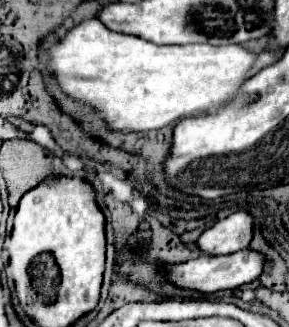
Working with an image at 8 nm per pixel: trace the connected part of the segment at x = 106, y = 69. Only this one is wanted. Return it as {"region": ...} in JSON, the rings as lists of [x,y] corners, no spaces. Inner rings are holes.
{"region":[[[84,19],[78,25],[74,25],[72,29],[68,29],[68,33],[58,43],[52,45],[50,55],[48,55],[48,73],[54,75],[58,87],[64,91],[64,95],[68,95],[76,103],[82,103],[82,105],[90,107],[92,113],[98,115],[108,125],[110,131],[118,131],[118,133],[124,133],[124,131],[128,131],[128,133],[140,133],[140,131],[150,131],[150,129],[162,129],[162,127],[174,123],[174,121],[178,121],[184,115],[198,115],[202,111],[212,111],[216,107],[222,107],[242,87],[242,83],[246,81],[246,73],[250,71],[254,59],[256,59],[256,53],[250,51],[250,49],[244,49],[240,45],[220,45],[220,47],[214,47],[214,45],[154,45],[154,43],[150,43],[146,39],[140,39],[140,37],[114,33],[108,27],[104,27],[98,19]]]}

